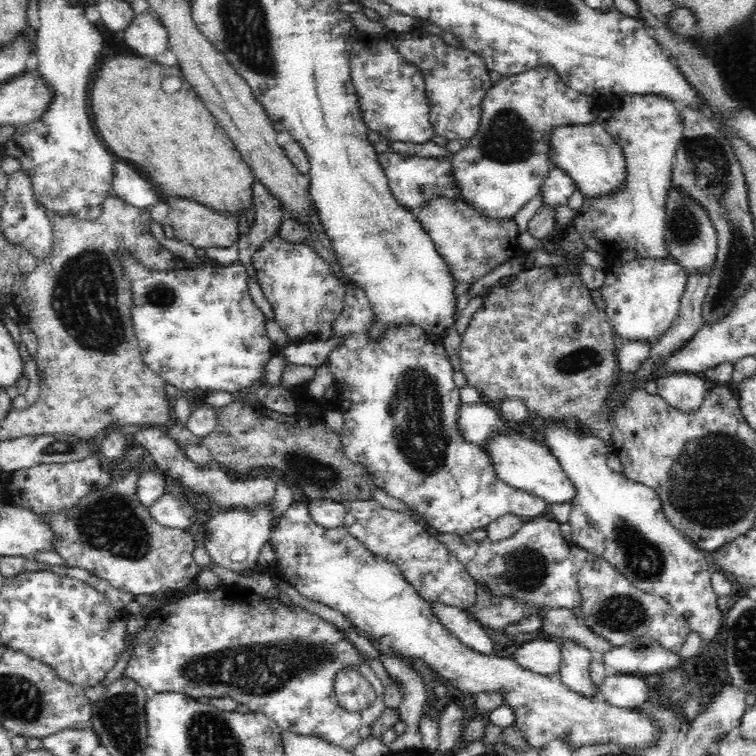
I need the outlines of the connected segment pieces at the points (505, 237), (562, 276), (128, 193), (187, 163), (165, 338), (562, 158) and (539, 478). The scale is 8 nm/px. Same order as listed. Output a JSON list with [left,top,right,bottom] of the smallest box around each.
[[417,195,525,283],[459,267,619,440],[112,160,159,208],[92,56,259,222],[124,259,282,396],[548,121,624,196],[484,434,578,504]]

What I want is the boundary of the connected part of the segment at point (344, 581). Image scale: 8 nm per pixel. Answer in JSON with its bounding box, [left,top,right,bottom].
[270,501,666,750]

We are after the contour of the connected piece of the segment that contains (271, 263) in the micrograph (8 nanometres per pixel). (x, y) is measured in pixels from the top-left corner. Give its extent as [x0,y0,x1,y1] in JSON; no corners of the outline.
[252,230,348,342]

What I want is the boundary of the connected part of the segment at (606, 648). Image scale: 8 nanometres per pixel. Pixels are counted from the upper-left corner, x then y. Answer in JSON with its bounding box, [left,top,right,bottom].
[542,610,615,657]

